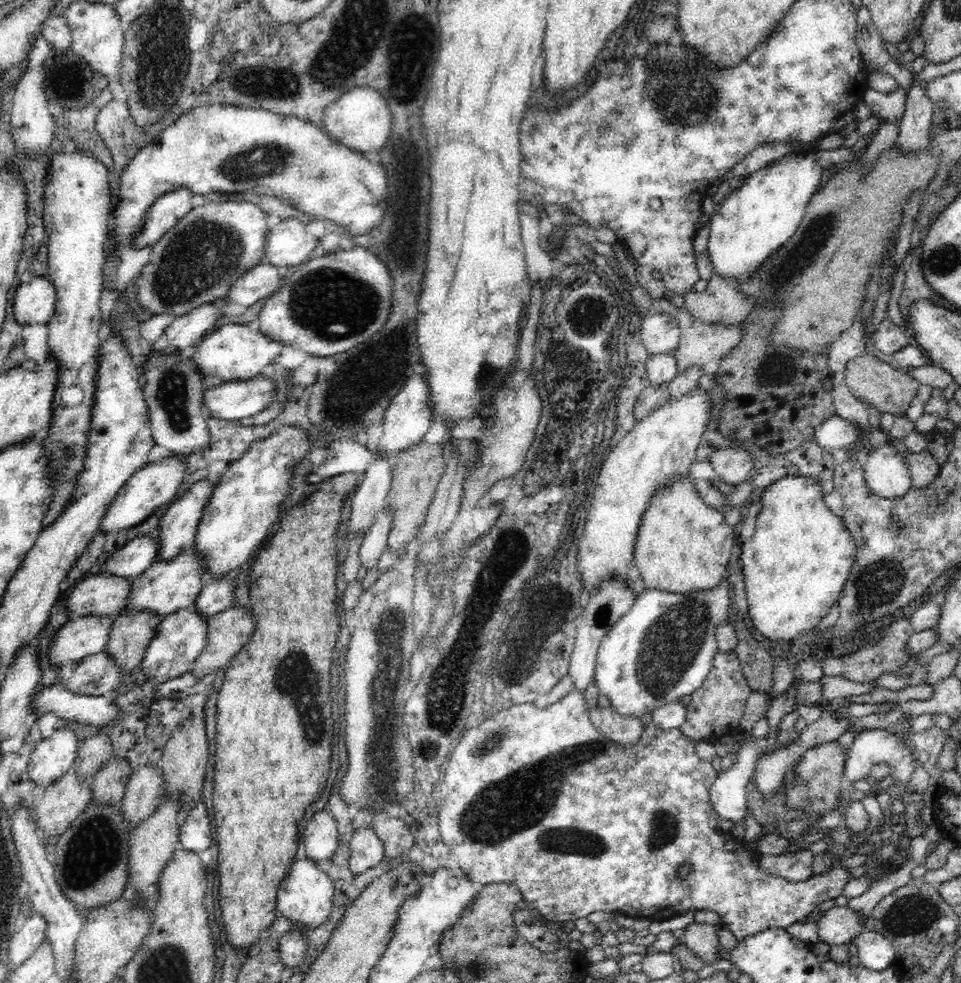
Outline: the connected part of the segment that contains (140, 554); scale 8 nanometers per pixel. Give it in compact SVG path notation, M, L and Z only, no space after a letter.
M158 534L136 536L116 549L106 560L106 572L130 580L140 576L153 562L160 550Z

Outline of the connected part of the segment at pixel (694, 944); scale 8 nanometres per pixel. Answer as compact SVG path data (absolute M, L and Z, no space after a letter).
M693 921L683 928L682 936L677 942L685 944L690 951L708 964L719 961L720 945L715 925Z

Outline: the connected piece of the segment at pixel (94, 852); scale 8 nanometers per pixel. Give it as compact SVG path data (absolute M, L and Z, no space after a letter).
M90 802L86 810L83 810L72 820L68 830L60 834L54 850L55 877L60 885L60 890L66 895L81 912L84 917L89 908L104 906L112 900L116 900L126 888L130 874L130 840L135 823L128 821L122 813L120 803L96 803Z

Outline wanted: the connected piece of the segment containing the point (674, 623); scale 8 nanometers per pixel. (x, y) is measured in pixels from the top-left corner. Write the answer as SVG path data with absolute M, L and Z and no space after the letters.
M730 562L729 569L726 569L721 579L709 589L696 590L696 592L690 592L690 594L672 594L666 590L656 590L655 587L649 587L642 591L642 593L636 597L636 602L632 605L632 608L620 618L619 622L616 622L615 626L612 626L611 630L604 636L600 648L596 656L596 668L594 678L596 687L600 691L600 696L606 696L612 703L612 708L619 711L624 715L635 715L636 718L642 718L645 713L652 712L658 708L664 706L668 702L678 701L680 697L686 695L692 695L696 690L703 686L703 682L707 680L708 673L711 672L712 666L715 665L715 656L719 652L719 642L717 638L717 631L719 627L722 627L725 623L728 623L730 612L730 605L732 598L730 598L730 592L732 592L732 562Z

